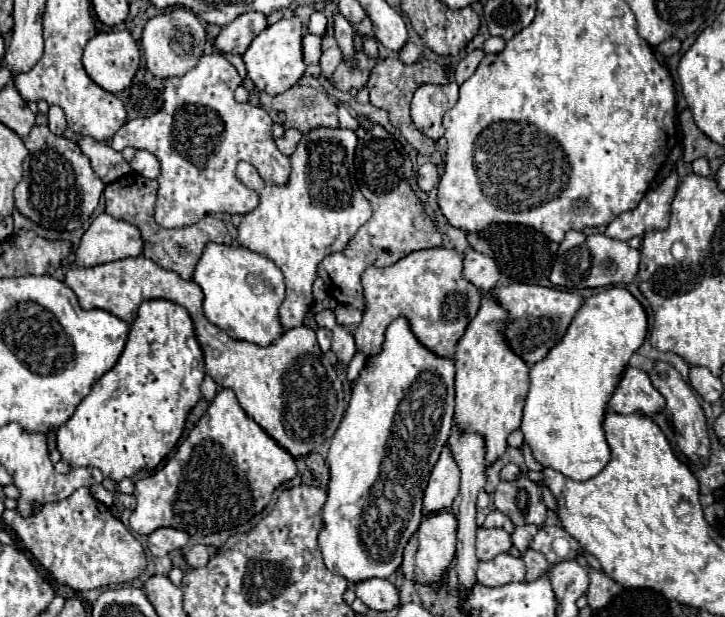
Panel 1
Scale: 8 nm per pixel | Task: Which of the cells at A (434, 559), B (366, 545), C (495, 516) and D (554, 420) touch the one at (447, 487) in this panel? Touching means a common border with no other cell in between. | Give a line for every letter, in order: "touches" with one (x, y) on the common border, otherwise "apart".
A: touches (438, 510)
B: touches (429, 477)
C: apart
D: apart

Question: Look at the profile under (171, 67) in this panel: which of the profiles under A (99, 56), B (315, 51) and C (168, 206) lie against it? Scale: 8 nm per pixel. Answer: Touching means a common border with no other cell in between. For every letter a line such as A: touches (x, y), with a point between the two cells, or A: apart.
A: touches (141, 53)
B: apart
C: touches (189, 69)

